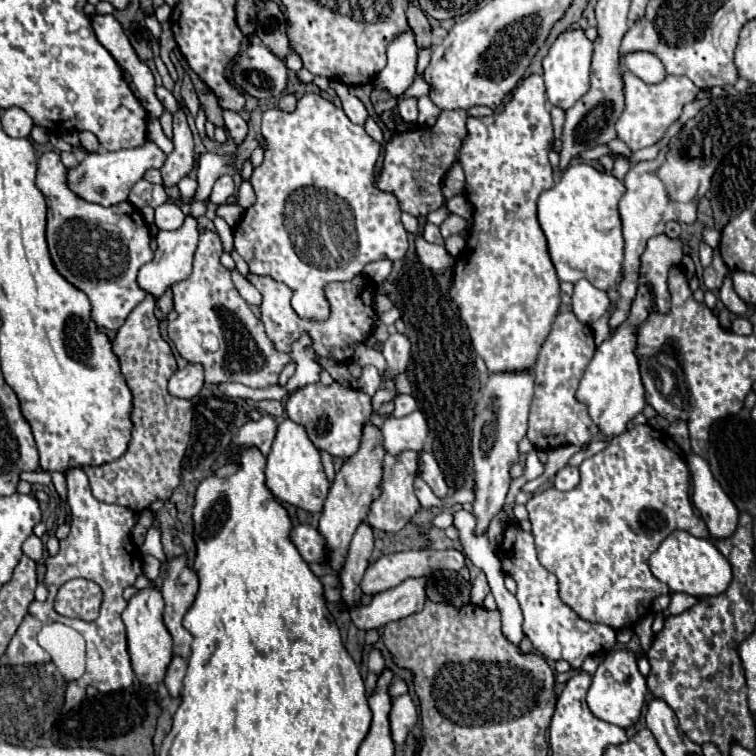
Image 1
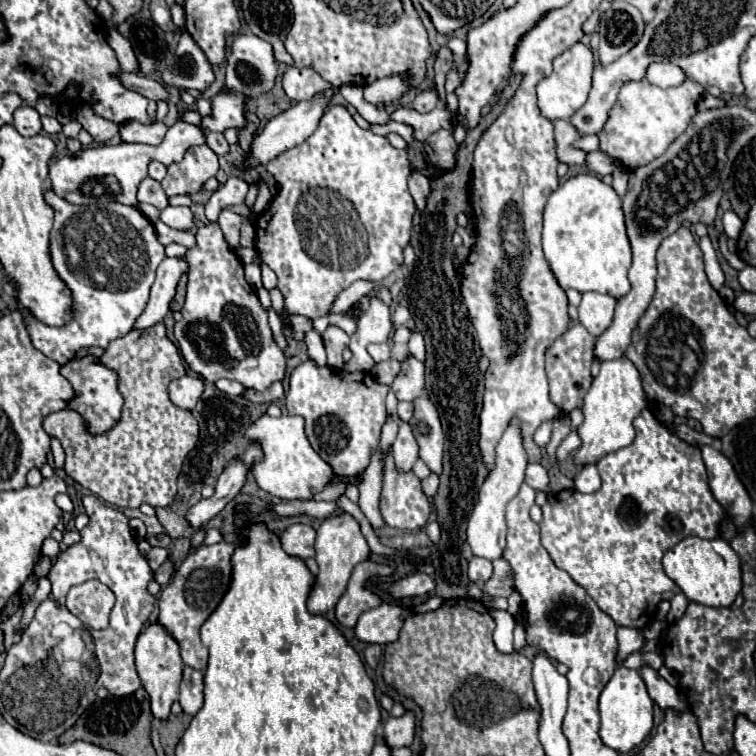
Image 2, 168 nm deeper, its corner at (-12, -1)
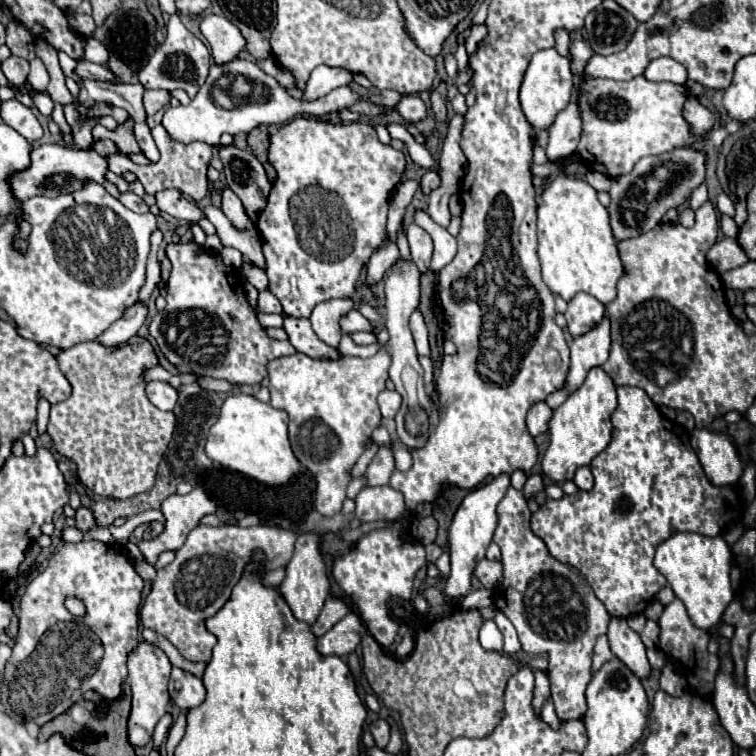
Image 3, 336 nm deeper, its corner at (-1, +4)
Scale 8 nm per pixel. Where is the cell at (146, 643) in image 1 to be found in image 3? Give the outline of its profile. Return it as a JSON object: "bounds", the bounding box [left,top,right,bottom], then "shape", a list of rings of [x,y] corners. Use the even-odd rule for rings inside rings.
{"bounds":[127,642,171,748],"shape":[[[141,642],[135,652],[129,654],[129,676],[127,682],[133,692],[133,706],[127,722],[127,738],[133,748],[147,746],[151,742],[153,730],[159,722],[159,718],[167,712],[169,706],[169,692],[167,692],[167,682],[169,682],[169,672],[171,672],[171,662],[167,660],[165,652]]]}

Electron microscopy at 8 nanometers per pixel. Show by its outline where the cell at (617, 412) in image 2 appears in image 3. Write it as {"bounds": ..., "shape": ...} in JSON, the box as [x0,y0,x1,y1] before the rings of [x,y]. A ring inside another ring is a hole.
{"bounds":[541,368,617,484],"shape":[[[593,368],[587,374],[583,386],[573,392],[559,408],[553,410],[553,416],[549,420],[549,446],[541,460],[543,474],[549,476],[553,482],[563,484],[567,480],[573,480],[577,468],[587,466],[599,452],[603,452],[611,440],[613,424],[609,416],[615,406],[617,394],[613,380],[605,376],[603,368]]]}

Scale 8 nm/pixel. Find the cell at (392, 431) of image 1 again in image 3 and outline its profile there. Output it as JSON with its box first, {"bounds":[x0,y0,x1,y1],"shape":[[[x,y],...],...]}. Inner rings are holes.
{"bounds":[363,448,395,486],"shape":[[[381,448],[377,452],[377,456],[371,460],[371,464],[367,466],[367,472],[363,474],[365,486],[385,486],[385,484],[389,484],[393,470],[395,470],[395,464],[393,464],[391,450]]]}

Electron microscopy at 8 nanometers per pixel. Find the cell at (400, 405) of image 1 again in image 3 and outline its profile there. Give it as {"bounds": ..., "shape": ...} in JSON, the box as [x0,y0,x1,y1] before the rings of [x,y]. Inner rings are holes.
{"bounds":[379,390,401,418],"shape":[[[383,390],[379,394],[379,408],[383,418],[395,418],[397,410],[401,408],[401,396],[397,390]]]}

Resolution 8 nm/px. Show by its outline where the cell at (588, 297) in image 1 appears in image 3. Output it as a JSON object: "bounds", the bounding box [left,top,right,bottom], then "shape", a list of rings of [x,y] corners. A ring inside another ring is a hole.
{"bounds":[565,292,605,338],"shape":[[[585,292],[577,294],[569,302],[569,308],[565,312],[569,334],[573,338],[587,334],[591,328],[595,328],[603,320],[603,316],[605,316],[605,308],[597,298],[589,296]]]}

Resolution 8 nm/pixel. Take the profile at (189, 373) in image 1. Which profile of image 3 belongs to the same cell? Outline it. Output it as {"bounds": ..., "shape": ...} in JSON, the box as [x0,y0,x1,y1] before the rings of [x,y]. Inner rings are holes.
{"bounds":[145,382,177,410],"shape":[[[149,382],[145,386],[145,394],[159,410],[173,410],[177,404],[177,390],[167,382]]]}

